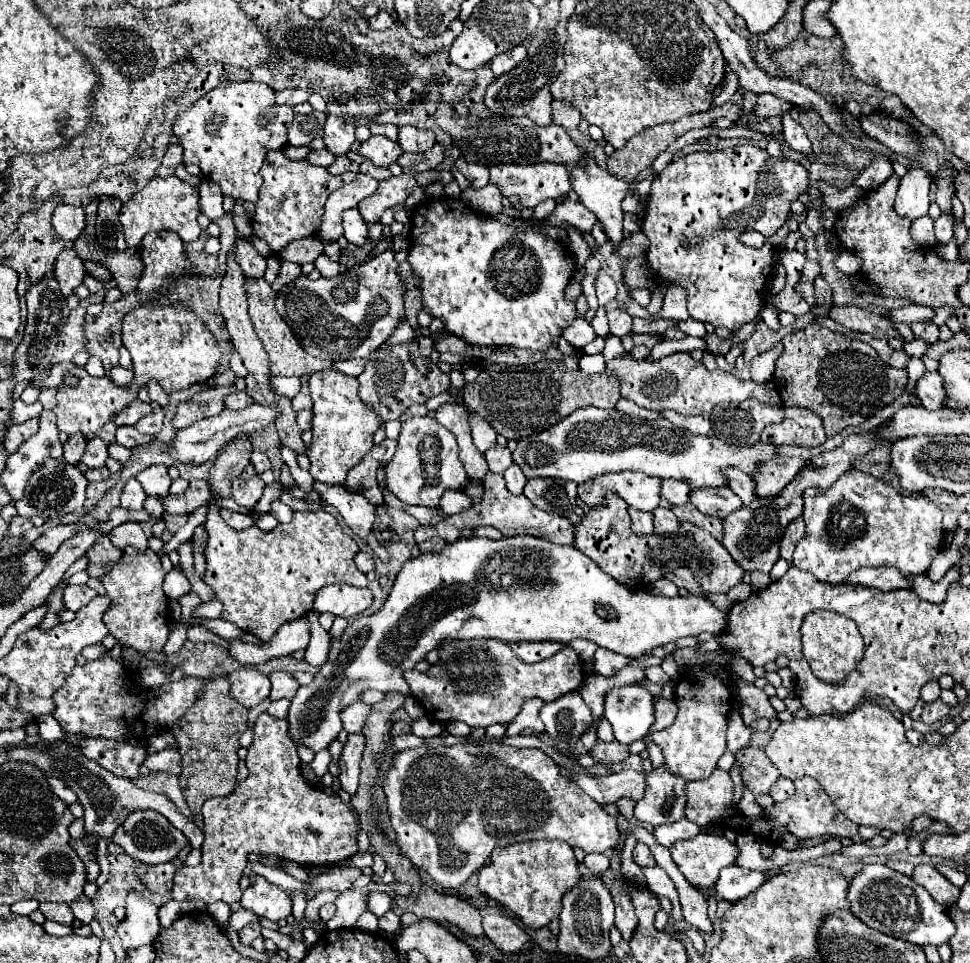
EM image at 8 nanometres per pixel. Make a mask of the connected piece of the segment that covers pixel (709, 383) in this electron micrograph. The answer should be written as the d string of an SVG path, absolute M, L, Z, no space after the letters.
M674 353L668 357L662 357L656 363L648 363L646 359L634 361L630 355L624 359L614 359L606 363L606 373L616 373L622 383L622 397L632 399L636 405L646 409L672 409L682 415L710 415L712 407L716 403L724 401L746 401L756 399L764 405L778 407L782 405L780 395L772 387L770 381L758 383L758 381L740 381L728 371L714 369L708 371L704 363L694 361L690 353Z

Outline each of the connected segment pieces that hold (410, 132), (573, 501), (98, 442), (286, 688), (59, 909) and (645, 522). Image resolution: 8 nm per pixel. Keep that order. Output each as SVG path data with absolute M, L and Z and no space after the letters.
M412 125L400 127L398 143L402 151L414 151L414 153L426 153L436 143L436 135L430 129L418 129Z
M534 477L528 479L524 487L524 495L534 501L534 505L542 511L556 513L562 517L570 517L578 505L576 483L572 481L556 481Z
M90 437L86 445L86 453L82 455L82 463L88 467L100 467L108 459L108 447L100 437Z
M276 671L276 673L270 673L268 679L272 681L272 691L270 691L270 699L272 701L278 701L278 699L292 699L298 691L298 683L296 679L286 673L286 671Z
M40 903L40 911L44 913L44 917L48 921L56 921L56 923L62 923L62 925L72 925L74 921L74 915L70 911L70 907L64 903Z
M630 509L630 517L632 517L632 531L636 535L652 535L654 533L654 515L652 513L642 513L638 515L638 511Z

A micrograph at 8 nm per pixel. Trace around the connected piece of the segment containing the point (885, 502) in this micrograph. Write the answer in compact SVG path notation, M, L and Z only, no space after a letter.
M860 471L846 473L826 491L808 487L804 491L802 517L806 535L796 545L792 565L812 573L822 583L844 583L854 571L864 567L896 567L902 573L926 573L944 541L942 511L932 501L924 497L904 497L892 485Z

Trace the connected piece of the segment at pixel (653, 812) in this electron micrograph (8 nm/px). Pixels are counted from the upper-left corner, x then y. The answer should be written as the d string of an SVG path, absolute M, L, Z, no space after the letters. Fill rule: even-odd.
M660 765L644 773L646 793L634 807L638 821L658 825L676 823L686 815L686 779L674 775L668 765Z

